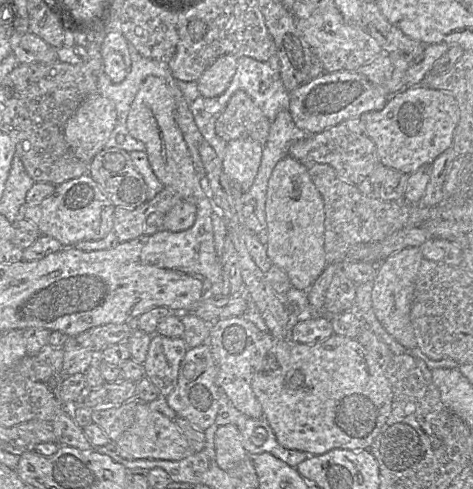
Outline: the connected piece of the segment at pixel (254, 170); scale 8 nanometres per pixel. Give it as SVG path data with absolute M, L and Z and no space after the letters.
M236 139L228 142L222 167L225 174L237 182L242 192L252 186L258 173L264 146L252 139Z

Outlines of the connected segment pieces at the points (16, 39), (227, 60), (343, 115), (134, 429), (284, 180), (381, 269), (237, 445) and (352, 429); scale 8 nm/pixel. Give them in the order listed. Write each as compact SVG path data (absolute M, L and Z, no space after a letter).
M14 32L10 37L11 54L18 63L54 63L56 50L31 32Z
M234 55L218 57L197 80L200 95L205 98L220 96L235 75L238 58Z
M357 71L325 72L290 93L289 112L295 125L310 133L319 133L364 113L384 108L390 95Z
M139 401L132 425L114 443L117 453L124 459L179 461L191 456L191 448L175 422L160 412L149 408L148 403Z
M290 155L277 163L269 178L265 214L269 259L287 273L294 288L307 291L327 265L324 201L307 167Z
M419 247L402 249L390 255L378 265L377 276L373 280L371 300L374 313L385 330L406 348L418 347L410 312L415 282L423 259Z
M233 424L218 428L215 437L215 451L218 466L226 472L250 457L242 445L241 434Z
M333 334L316 344L298 343L290 338L277 340L276 347L270 352L275 354L278 368L257 373L251 387L281 446L312 456L333 449L370 448L391 412L392 389L378 361L362 344L355 338Z

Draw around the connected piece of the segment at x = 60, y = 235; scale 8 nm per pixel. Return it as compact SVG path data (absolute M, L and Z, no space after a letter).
M86 173L56 186L53 193L36 205L23 205L20 217L37 225L41 235L58 240L63 247L80 241L100 240L113 230L115 206L100 186Z

